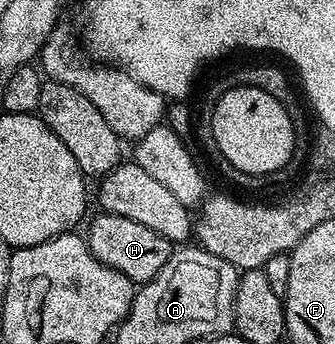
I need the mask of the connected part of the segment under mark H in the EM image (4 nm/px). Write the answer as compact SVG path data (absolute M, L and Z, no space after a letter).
M115 212L98 214L90 224L90 233L85 233L84 239L90 246L90 253L99 262L115 268L138 286L160 274L172 251L170 241L165 240L159 232L148 230L148 226L140 226L140 222L132 222L132 218L124 218Z

